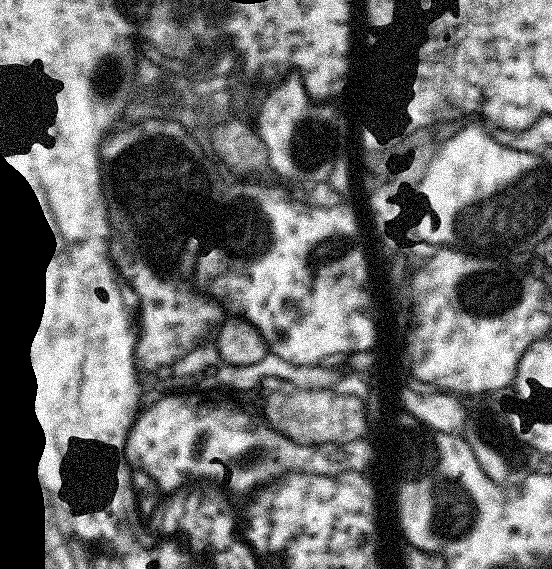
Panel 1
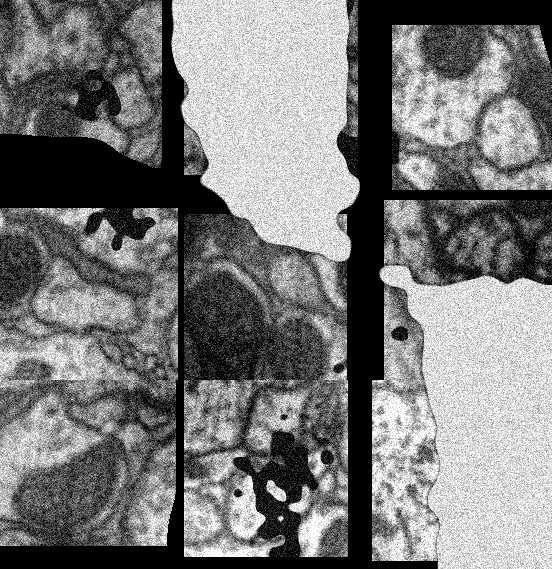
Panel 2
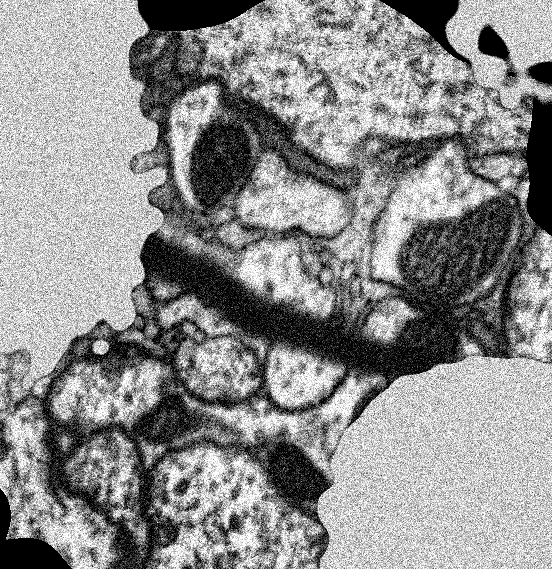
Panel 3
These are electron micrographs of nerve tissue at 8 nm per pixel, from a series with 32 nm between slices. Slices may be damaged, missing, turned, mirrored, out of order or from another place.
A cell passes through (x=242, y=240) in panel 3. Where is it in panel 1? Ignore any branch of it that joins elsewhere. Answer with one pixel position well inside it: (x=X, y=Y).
(x=324, y=197)

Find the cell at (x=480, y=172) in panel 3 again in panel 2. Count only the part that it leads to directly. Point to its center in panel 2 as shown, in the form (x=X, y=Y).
(x=107, y=408)

